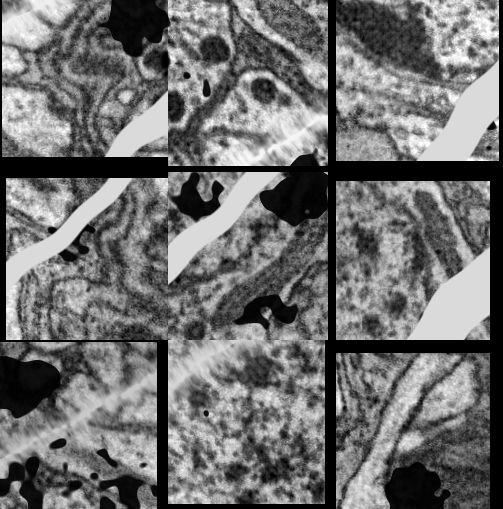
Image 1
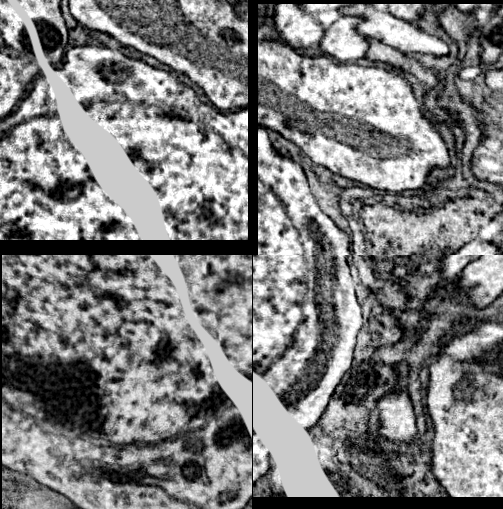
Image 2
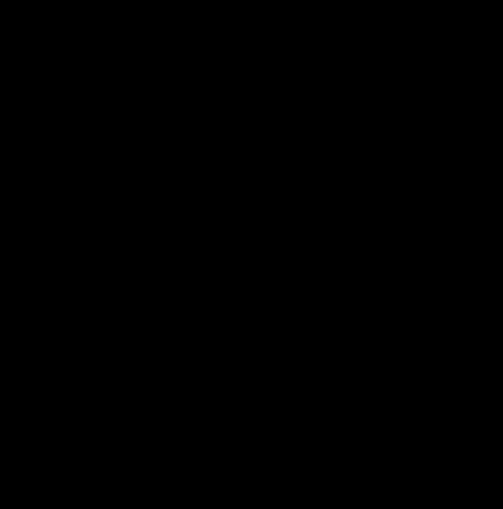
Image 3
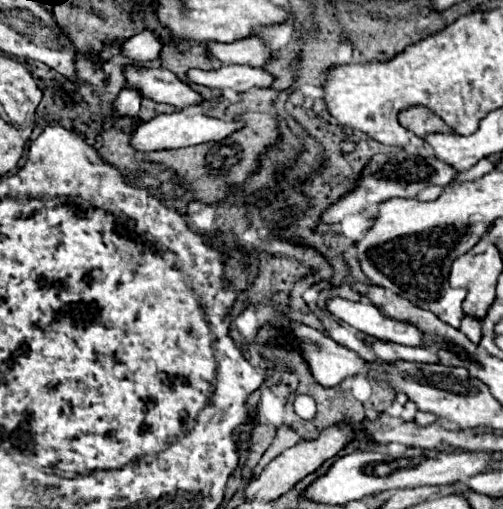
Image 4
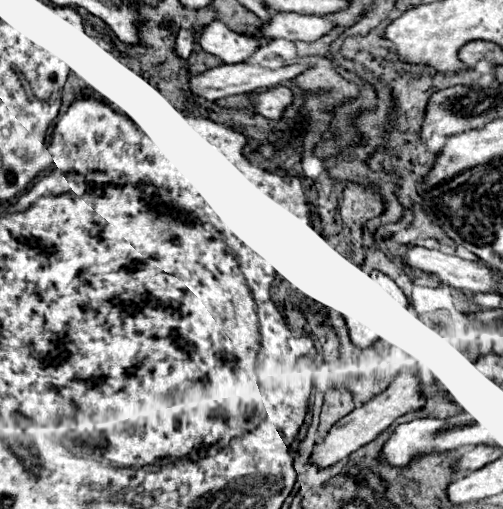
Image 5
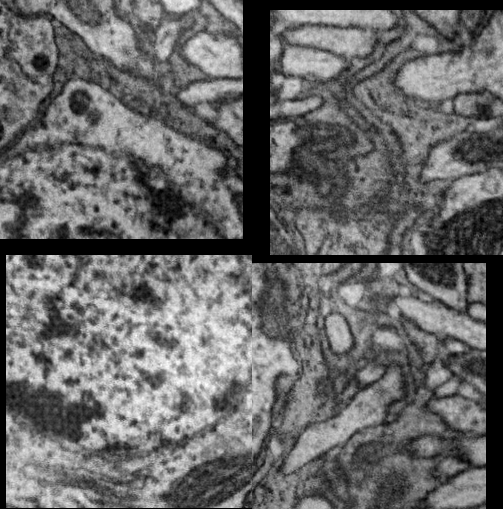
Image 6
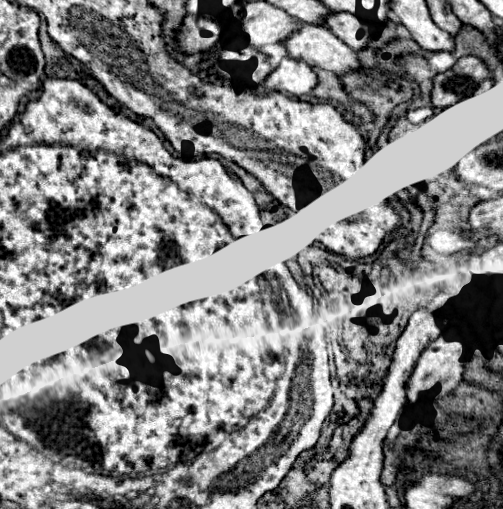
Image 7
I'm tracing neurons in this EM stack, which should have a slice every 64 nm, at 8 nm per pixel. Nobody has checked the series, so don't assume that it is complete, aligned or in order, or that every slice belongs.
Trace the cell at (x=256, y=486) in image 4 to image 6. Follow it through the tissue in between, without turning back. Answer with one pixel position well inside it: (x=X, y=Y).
(x=368, y=408)

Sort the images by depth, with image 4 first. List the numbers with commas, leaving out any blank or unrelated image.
4, 5, 6, 1, 7, 2

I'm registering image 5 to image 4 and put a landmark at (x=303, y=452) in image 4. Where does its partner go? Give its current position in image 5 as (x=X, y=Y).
(x=356, y=422)

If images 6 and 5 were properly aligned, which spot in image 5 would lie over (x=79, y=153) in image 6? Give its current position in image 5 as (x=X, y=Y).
(x=84, y=176)

